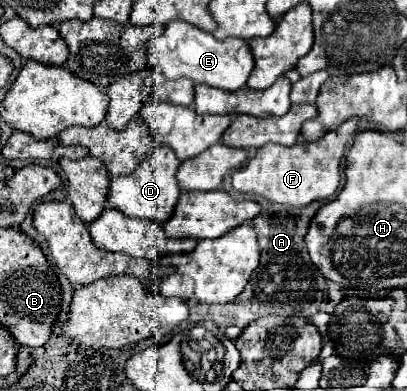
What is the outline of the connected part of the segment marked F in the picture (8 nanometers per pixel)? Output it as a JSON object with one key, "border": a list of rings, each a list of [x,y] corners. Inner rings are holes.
{"border":[[[348,119],[338,129],[324,135],[314,143],[296,143],[292,147],[284,145],[264,145],[256,155],[238,171],[232,173],[232,187],[242,193],[254,193],[270,199],[272,203],[304,207],[312,201],[324,201],[334,197],[340,183],[340,159],[354,133],[358,131],[358,121]]]}

